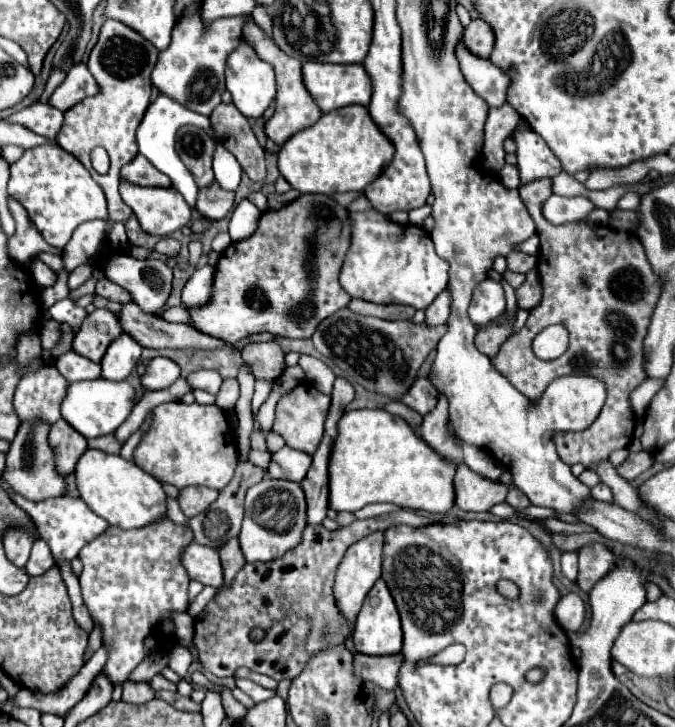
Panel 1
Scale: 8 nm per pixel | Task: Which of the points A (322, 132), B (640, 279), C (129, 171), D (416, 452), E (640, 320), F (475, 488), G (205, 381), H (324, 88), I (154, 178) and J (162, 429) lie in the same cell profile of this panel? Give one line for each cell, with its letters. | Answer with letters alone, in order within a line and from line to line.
A
B E
C I
D
F
G
H
J

